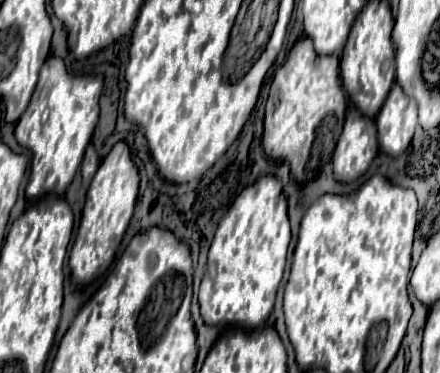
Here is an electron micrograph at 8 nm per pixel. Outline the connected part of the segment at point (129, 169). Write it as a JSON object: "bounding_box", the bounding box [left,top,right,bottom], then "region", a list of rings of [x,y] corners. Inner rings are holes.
{"bounding_box":[70,140,138,284],"region":[[[122,140],[114,144],[114,148],[108,152],[108,156],[98,166],[90,188],[86,192],[86,204],[80,218],[80,228],[74,238],[74,246],[70,250],[70,270],[78,284],[88,284],[94,280],[100,268],[108,268],[114,260],[116,248],[120,246],[120,240],[128,228],[128,222],[134,212],[138,196],[138,168],[132,162],[130,148]]]}

